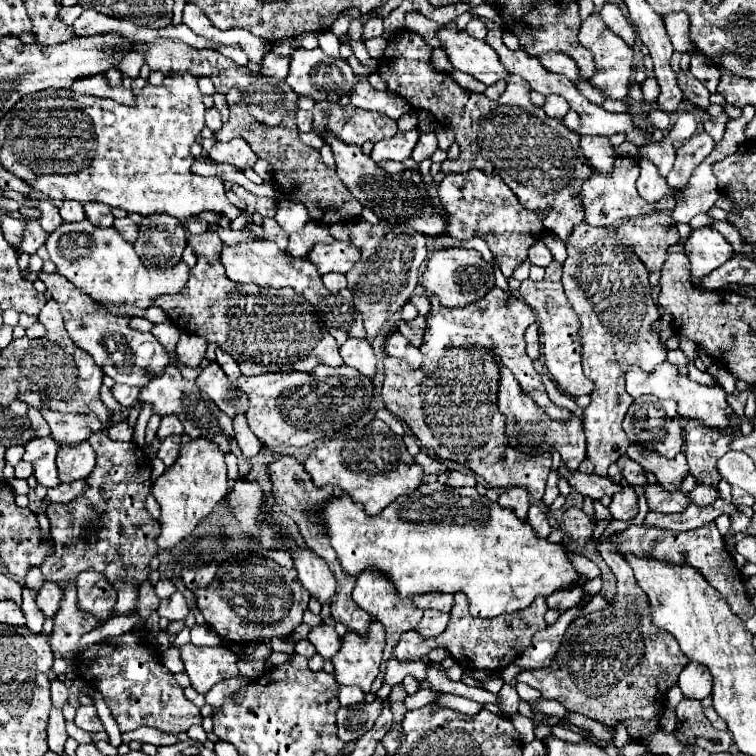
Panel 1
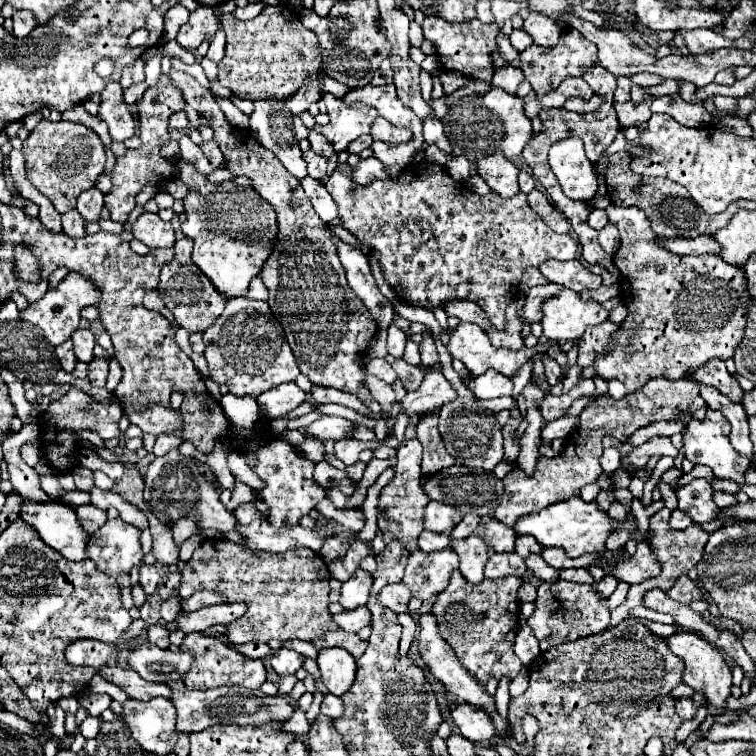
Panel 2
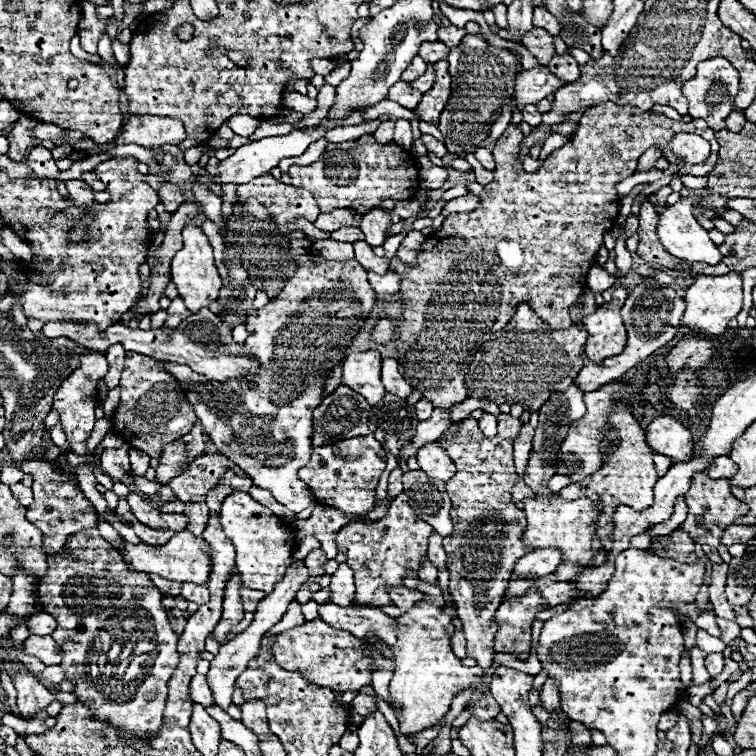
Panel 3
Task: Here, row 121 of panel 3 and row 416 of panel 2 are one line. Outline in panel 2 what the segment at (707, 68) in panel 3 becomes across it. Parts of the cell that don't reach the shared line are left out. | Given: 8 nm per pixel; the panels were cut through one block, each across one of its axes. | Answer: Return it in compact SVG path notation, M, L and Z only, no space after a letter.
M714 410L714 418L706 416L704 422L696 422L696 418L692 418L692 422L688 422L686 430L682 432L682 450L690 462L710 466L716 478L730 478L738 484L744 484L744 472L750 466L750 460L736 454L736 450L728 442L728 432L730 424L726 422L724 414L720 414L720 410Z

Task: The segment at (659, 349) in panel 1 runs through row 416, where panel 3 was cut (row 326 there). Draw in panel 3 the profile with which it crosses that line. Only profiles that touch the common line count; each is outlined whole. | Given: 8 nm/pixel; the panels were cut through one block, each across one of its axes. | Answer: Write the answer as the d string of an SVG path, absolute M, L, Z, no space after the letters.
M618 286L612 292L610 302L604 302L594 314L584 316L582 320L584 328L590 334L586 344L586 356L594 364L600 364L602 360L620 354L626 346L626 330L620 318L620 308L624 306L626 298L628 290Z

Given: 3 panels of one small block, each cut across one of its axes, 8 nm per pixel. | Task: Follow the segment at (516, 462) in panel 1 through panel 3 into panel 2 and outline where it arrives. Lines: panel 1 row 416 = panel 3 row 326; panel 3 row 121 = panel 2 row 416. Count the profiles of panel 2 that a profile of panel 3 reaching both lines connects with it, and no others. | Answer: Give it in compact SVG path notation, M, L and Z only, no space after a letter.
M656 378L652 382L646 382L640 390L626 394L620 400L614 400L608 394L594 398L580 414L578 428L566 438L564 454L554 458L540 456L532 476L526 476L524 470L520 468L514 468L504 476L504 496L494 512L494 518L498 518L500 522L512 528L524 514L532 514L550 504L578 496L582 486L594 482L602 472L600 457L603 453L604 434L612 434L616 440L626 440L634 430L648 426L650 422L674 420L678 412L690 412L698 420L704 418L706 402L700 398L700 390L694 382L690 382L690 378L682 378L682 380Z

